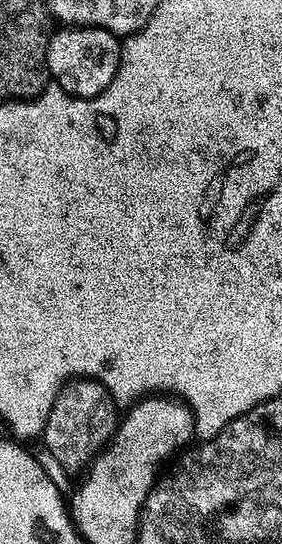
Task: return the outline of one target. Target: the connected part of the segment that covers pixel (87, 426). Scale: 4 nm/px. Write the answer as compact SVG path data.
M75 379L63 385L58 393L46 426L42 429L40 441L46 444L47 451L54 456L60 468L81 474L109 445L111 437L118 430L119 420L119 402L114 400L114 396L99 381Z

